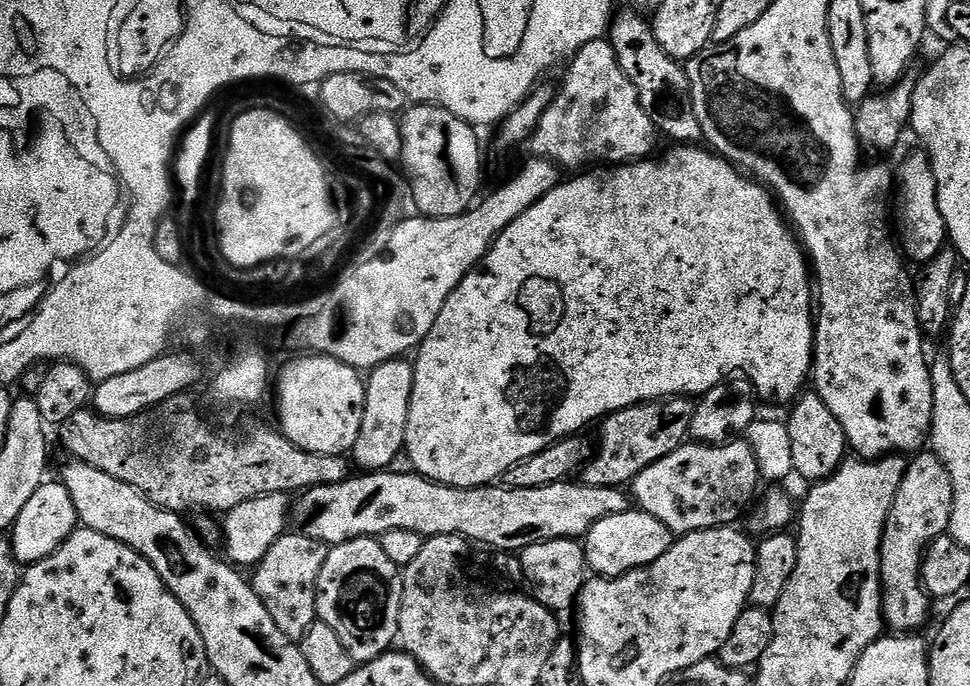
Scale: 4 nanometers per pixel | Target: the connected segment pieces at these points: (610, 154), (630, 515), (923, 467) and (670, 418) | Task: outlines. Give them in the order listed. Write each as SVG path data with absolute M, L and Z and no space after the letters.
M611 39L586 42L567 61L563 72L560 89L555 89L546 114L526 141L533 157L546 158L564 170L584 170L589 166L619 166L653 155L658 130L642 108L634 82L618 64Z
M629 510L602 518L583 537L584 553L589 569L597 577L624 576L635 568L644 568L654 563L662 554L671 550L674 534L658 518L639 510Z
M921 450L908 460L908 468L904 472L902 482L898 486L898 494L892 503L888 521L880 543L880 595L884 623L889 629L900 634L912 634L928 620L928 603L930 597L924 591L924 582L920 578L922 557L929 544L948 532L954 502L954 486L950 482L950 474L946 466L931 450Z
M673 396L666 400L650 404L635 404L629 408L623 408L620 412L613 412L611 416L605 416L600 427L600 444L595 449L594 455L582 469L583 483L590 486L610 486L620 488L631 485L632 479L646 466L654 466L666 454L678 450L686 443L690 436L690 422L694 418L696 400L686 396Z

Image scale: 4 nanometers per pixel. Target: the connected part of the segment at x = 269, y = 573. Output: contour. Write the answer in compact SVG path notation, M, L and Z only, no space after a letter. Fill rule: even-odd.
M288 530L278 538L278 542L274 542L274 546L270 546L266 558L255 565L256 577L251 577L250 580L252 588L258 598L262 598L270 618L278 622L278 630L282 630L286 638L298 642L306 630L316 624L318 574L322 574L322 566L326 566L328 549L329 545L303 536L298 530Z

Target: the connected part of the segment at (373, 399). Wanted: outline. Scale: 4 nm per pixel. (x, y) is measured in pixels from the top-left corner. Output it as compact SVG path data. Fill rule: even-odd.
M397 358L380 364L367 373L366 410L362 410L362 430L358 430L358 442L354 442L350 453L357 469L383 472L405 451L406 426L410 418L410 398L414 390L414 367L407 359Z

